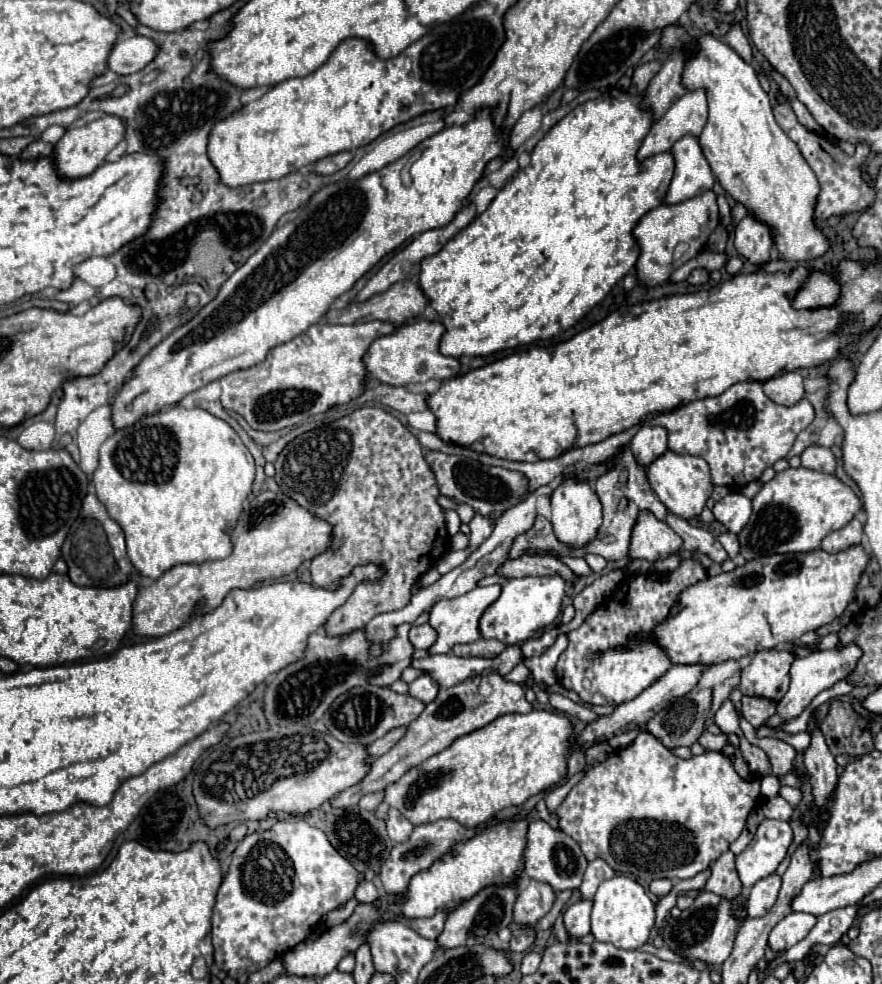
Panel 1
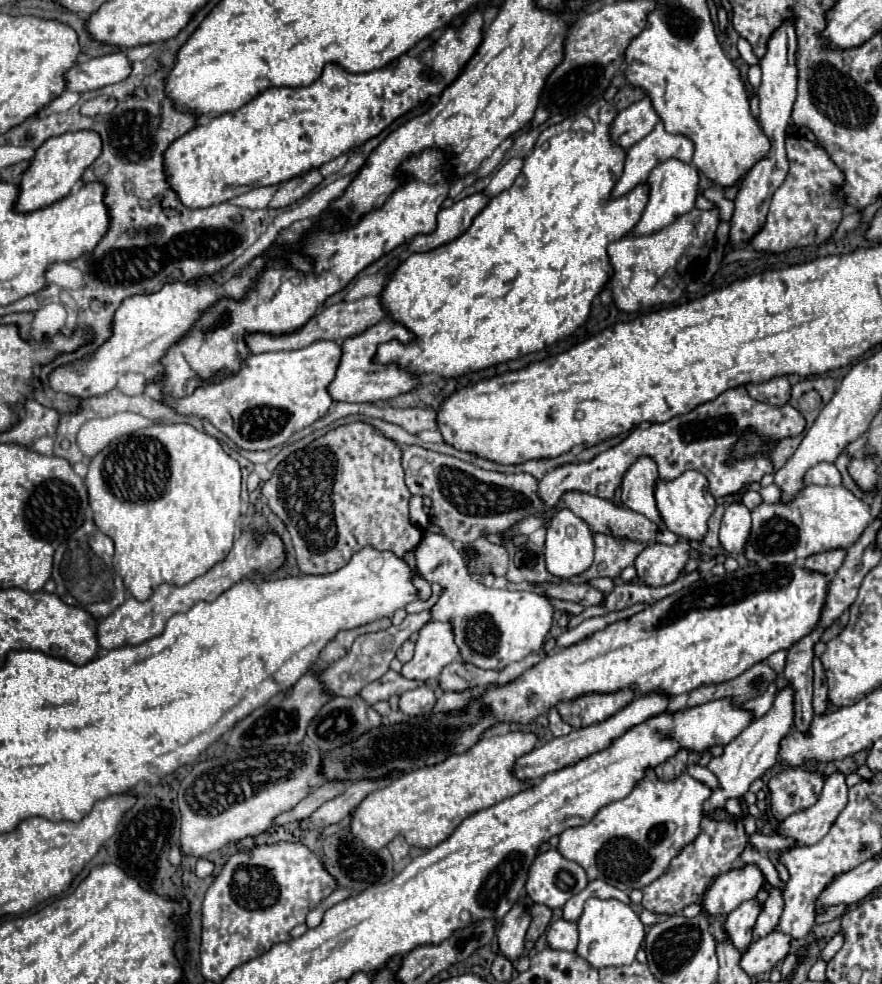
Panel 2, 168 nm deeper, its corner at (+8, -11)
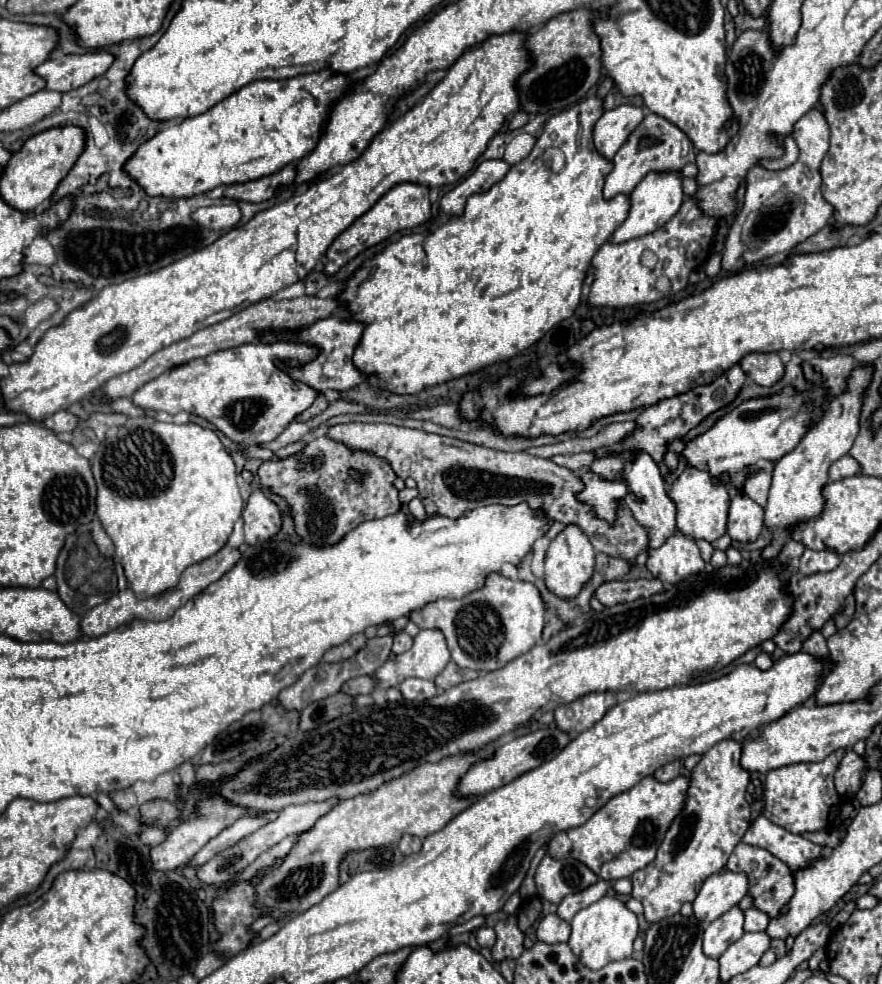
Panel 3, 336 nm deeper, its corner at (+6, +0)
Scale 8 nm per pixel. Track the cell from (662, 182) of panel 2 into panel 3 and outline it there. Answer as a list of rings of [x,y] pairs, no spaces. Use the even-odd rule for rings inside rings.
[[[648,172],[648,176],[642,178],[642,182],[634,188],[630,194],[630,214],[624,220],[624,224],[612,234],[612,242],[626,242],[632,238],[640,238],[648,232],[654,232],[660,228],[660,224],[666,224],[682,206],[684,190],[682,190],[682,178],[676,172]]]

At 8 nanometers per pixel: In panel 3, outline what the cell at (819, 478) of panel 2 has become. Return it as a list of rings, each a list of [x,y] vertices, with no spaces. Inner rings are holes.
[[[842,456],[840,460],[836,460],[834,464],[832,464],[832,468],[830,468],[830,472],[828,472],[828,476],[830,476],[830,480],[834,482],[834,480],[840,480],[840,478],[848,478],[848,476],[854,476],[854,474],[858,474],[860,472],[860,466],[858,466],[858,462],[852,458],[852,456]]]

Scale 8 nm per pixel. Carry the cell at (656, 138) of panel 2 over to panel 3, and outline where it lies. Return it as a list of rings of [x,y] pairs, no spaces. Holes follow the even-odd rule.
[[[648,112],[646,118],[642,120],[642,124],[628,136],[628,140],[624,142],[624,146],[616,152],[616,156],[612,158],[614,168],[612,172],[606,176],[606,184],[604,184],[604,198],[610,200],[616,194],[630,194],[636,184],[648,174],[648,172],[678,172],[682,170],[686,164],[696,160],[696,148],[690,142],[690,138],[672,122],[668,122],[666,118]]]

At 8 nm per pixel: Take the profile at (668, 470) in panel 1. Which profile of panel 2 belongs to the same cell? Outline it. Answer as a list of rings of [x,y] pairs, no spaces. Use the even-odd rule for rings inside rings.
[[[684,471],[678,479],[672,481],[658,481],[656,487],[656,503],[658,511],[662,515],[664,525],[676,533],[678,537],[684,537],[688,541],[702,541],[708,531],[708,519],[716,509],[716,499],[710,493],[708,481],[698,471]]]

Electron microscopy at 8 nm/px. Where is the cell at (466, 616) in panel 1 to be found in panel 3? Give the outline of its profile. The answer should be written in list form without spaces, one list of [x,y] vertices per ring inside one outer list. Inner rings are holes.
[[[420,630],[414,638],[414,644],[408,652],[398,654],[394,660],[388,660],[382,668],[376,670],[378,688],[398,686],[408,676],[434,680],[444,666],[450,662],[450,652],[440,630]]]

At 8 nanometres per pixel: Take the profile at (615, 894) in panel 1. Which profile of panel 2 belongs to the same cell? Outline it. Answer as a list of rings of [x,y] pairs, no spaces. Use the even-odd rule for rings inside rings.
[[[588,899],[584,905],[584,913],[578,919],[578,947],[576,953],[584,957],[590,967],[622,967],[630,965],[636,957],[636,951],[644,941],[644,925],[630,905],[624,905],[616,899]]]

